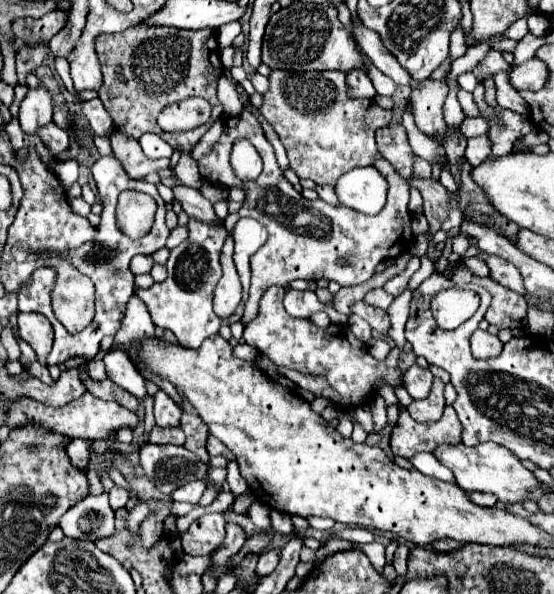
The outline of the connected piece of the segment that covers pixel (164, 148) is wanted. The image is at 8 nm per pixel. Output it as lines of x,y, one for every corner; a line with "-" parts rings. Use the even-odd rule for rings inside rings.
152,133
142,135
142,137
140,137
140,145
142,145
144,155
150,157
150,159
162,159
162,157
170,159
172,153
174,153
174,149
172,149
168,143
164,143
162,139
158,139
158,137
152,135

